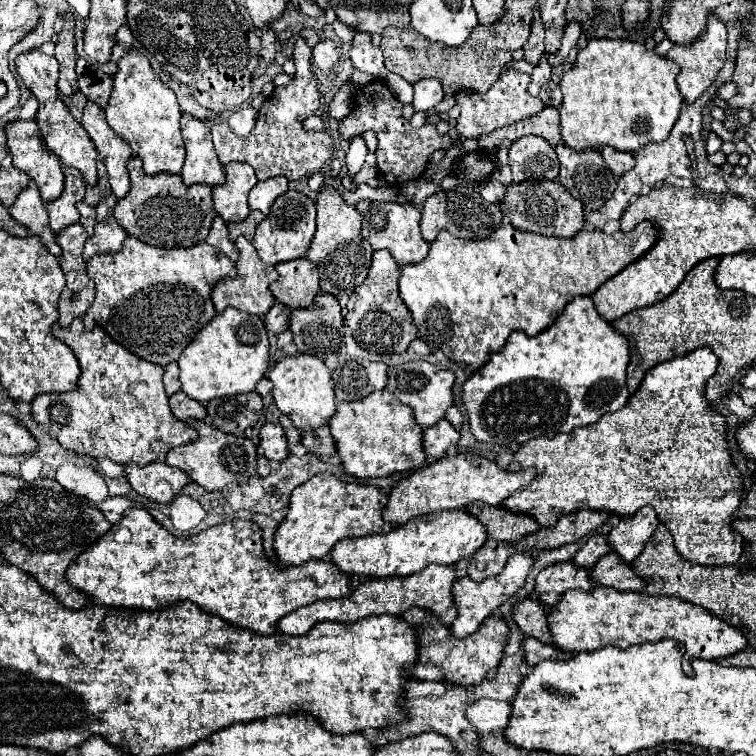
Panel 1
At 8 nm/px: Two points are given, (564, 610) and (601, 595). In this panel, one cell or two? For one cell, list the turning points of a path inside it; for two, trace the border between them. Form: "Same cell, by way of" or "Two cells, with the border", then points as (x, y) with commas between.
Same cell, by way of (593, 615)

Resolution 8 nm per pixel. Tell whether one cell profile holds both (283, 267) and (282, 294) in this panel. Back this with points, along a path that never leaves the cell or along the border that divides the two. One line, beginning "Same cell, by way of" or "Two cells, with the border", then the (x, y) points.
Same cell, by way of (290, 275)

